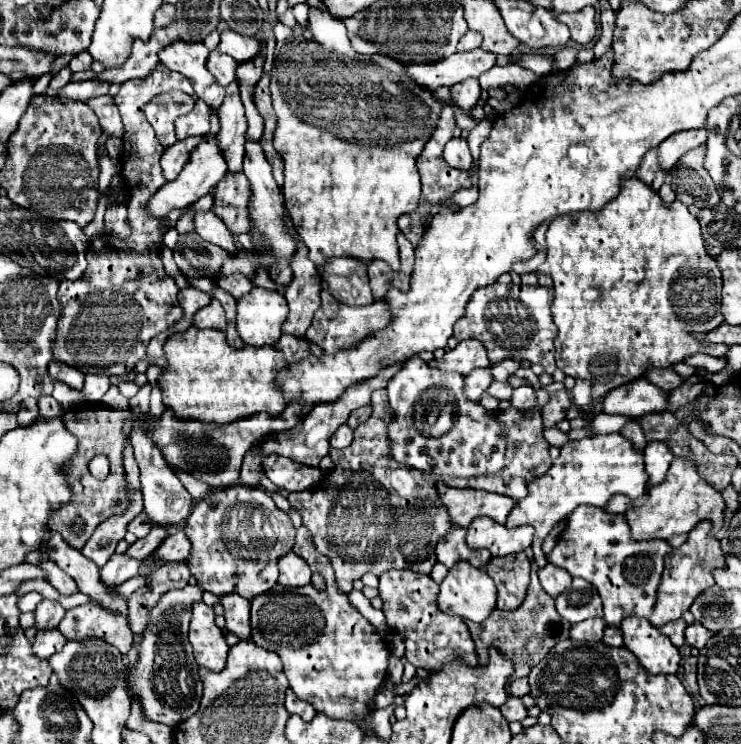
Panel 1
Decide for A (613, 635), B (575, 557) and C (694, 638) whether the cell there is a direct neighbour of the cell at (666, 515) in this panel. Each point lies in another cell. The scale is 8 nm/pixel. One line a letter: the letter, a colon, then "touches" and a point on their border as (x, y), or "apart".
A: apart
B: touches (638, 538)
C: apart

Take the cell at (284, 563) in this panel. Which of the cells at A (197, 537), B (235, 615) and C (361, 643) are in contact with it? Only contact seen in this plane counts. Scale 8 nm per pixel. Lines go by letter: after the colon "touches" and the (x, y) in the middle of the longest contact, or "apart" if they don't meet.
A: touches (277, 564)
B: apart
C: touches (303, 559)

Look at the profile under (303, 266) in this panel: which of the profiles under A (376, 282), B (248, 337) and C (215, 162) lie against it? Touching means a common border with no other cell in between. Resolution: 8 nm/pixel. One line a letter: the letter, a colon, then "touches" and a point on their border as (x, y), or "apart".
A: apart
B: touches (287, 312)
C: apart

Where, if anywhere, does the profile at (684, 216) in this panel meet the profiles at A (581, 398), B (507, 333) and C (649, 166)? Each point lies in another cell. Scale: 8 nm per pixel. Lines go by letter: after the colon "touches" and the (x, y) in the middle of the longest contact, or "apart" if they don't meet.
A: touches (591, 386)
B: touches (556, 327)
C: touches (646, 183)

